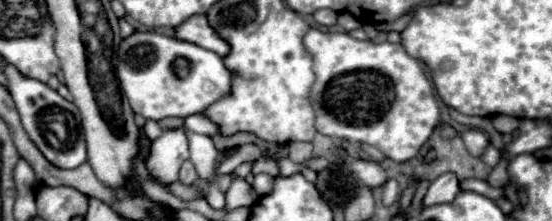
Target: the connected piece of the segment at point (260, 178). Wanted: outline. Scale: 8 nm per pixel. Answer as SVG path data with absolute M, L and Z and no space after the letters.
M257 174L255 180L253 180L253 188L255 188L257 194L261 194L261 196L269 194L269 192L273 190L273 176L269 176L269 174Z

